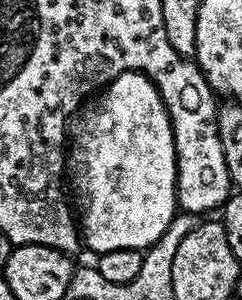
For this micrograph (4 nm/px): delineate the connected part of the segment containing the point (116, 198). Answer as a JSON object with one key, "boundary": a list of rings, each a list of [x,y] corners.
{"boundary":[[[126,71],[118,75],[112,83],[108,83],[105,90],[98,97],[79,108],[69,127],[69,159],[75,162],[75,171],[83,178],[83,195],[87,198],[87,204],[83,207],[83,219],[81,215],[81,239],[89,250],[95,251],[96,256],[109,253],[113,249],[137,249],[143,251],[160,239],[167,232],[169,225],[177,214],[177,200],[175,197],[175,185],[177,172],[175,169],[175,138],[171,128],[171,118],[167,107],[163,103],[161,93],[157,85],[142,71]]]}

